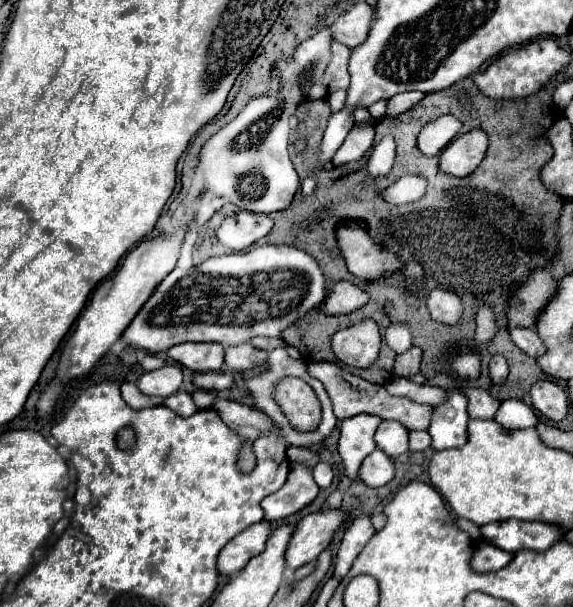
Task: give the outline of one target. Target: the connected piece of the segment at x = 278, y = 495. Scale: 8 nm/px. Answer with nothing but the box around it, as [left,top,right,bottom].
[261,464,319,520]

